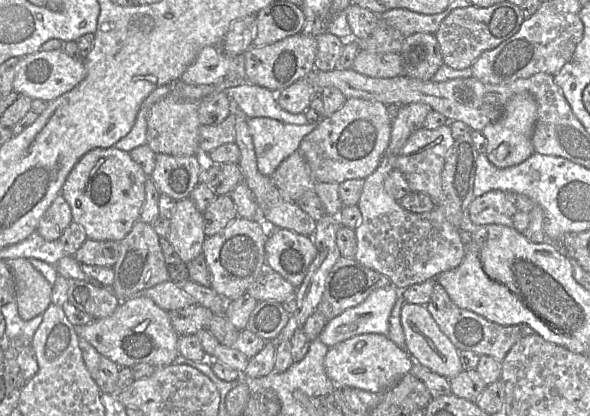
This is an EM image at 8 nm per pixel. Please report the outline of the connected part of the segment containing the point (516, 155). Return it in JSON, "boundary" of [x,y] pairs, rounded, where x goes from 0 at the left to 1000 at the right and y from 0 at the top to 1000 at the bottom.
{"boundary":[[[897,224],[871,228],[858,250],[851,279],[815,315],[825,337],[824,375],[829,387],[842,404],[859,404],[895,382],[907,365],[902,325],[908,288],[910,248],[905,233]]]}

